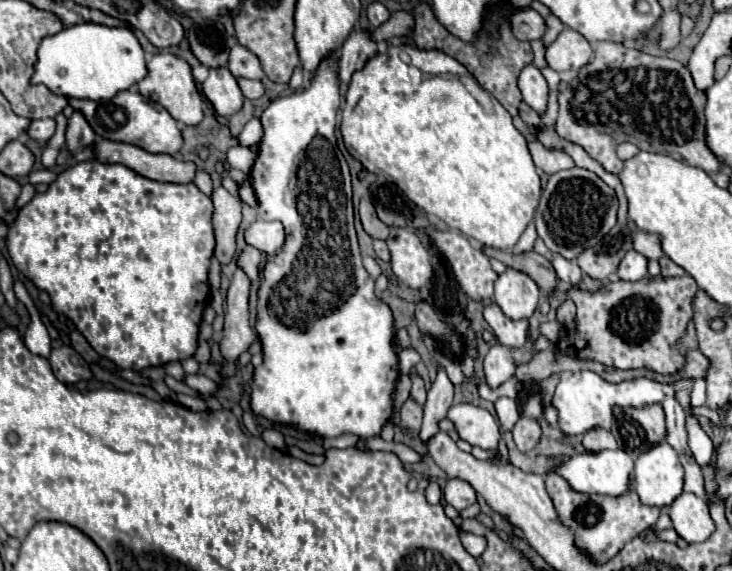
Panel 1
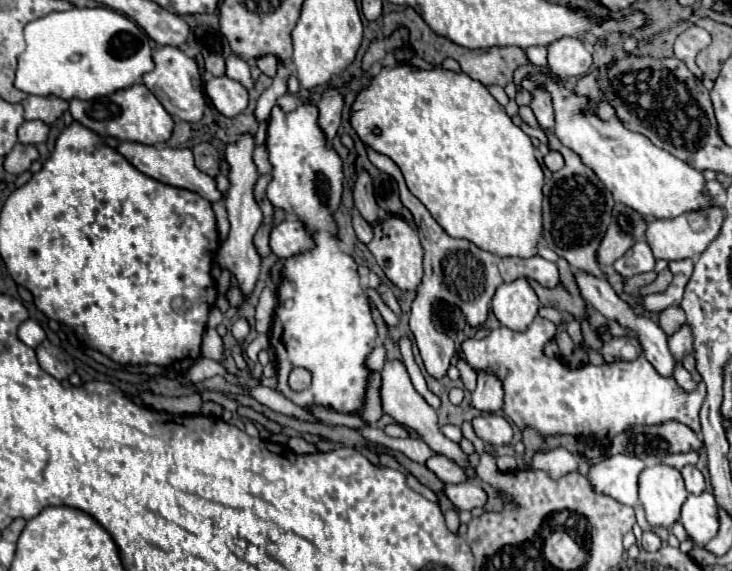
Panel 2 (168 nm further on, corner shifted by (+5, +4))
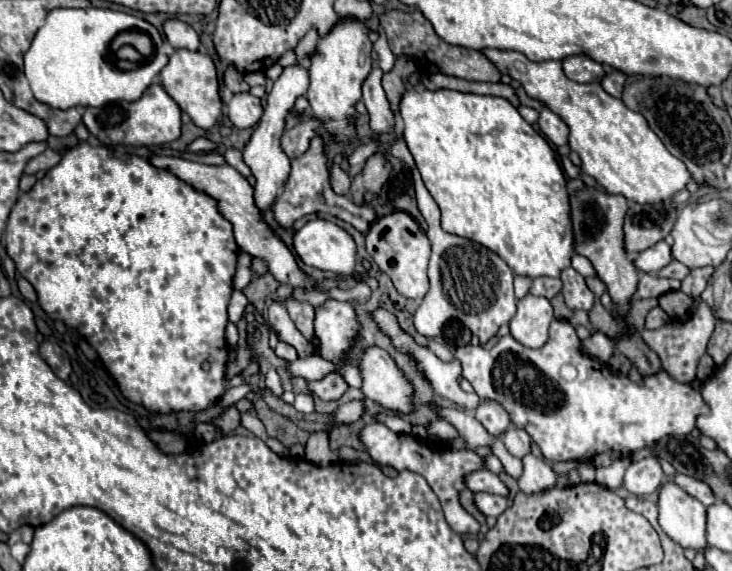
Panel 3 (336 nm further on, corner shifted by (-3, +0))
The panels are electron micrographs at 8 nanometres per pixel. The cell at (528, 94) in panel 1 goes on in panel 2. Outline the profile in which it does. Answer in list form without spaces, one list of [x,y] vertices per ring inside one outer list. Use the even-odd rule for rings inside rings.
[[[541,89],[533,91],[531,109],[533,109],[535,119],[537,119],[541,129],[553,129],[555,115],[553,115],[553,105],[551,105],[551,99],[549,99],[547,91],[541,91]]]

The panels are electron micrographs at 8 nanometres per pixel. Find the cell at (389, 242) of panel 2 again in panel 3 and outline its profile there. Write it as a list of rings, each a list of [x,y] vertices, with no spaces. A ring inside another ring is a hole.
[[[393,211],[389,215],[379,217],[373,227],[367,231],[367,253],[373,257],[373,261],[379,265],[381,271],[385,271],[395,289],[407,297],[407,299],[421,299],[429,291],[429,279],[427,279],[427,261],[429,261],[429,239],[421,231],[421,227],[415,223],[415,219],[405,211]]]

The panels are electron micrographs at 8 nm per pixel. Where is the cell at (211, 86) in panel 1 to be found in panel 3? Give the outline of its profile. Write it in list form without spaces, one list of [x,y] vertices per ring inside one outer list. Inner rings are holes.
[[[235,93],[227,103],[227,115],[231,123],[239,129],[253,127],[261,119],[261,113],[261,101],[251,93]]]

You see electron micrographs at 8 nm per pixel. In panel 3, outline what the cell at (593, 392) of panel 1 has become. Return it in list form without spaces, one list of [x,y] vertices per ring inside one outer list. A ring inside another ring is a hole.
[[[553,319],[549,339],[539,349],[529,349],[517,343],[511,335],[503,335],[491,349],[468,344],[456,348],[455,355],[463,367],[461,375],[473,385],[475,393],[481,399],[499,401],[507,409],[511,421],[529,433],[529,437],[539,445],[543,457],[549,461],[585,459],[593,465],[609,465],[613,459],[627,457],[635,449],[653,445],[665,435],[691,433],[697,415],[705,411],[705,399],[701,399],[701,393],[691,385],[677,383],[665,369],[653,375],[643,375],[643,383],[633,383],[629,377],[613,375],[603,361],[591,359],[583,353],[573,325],[565,319]],[[567,363],[577,369],[577,377],[573,381],[563,381],[559,375],[559,369]]]

